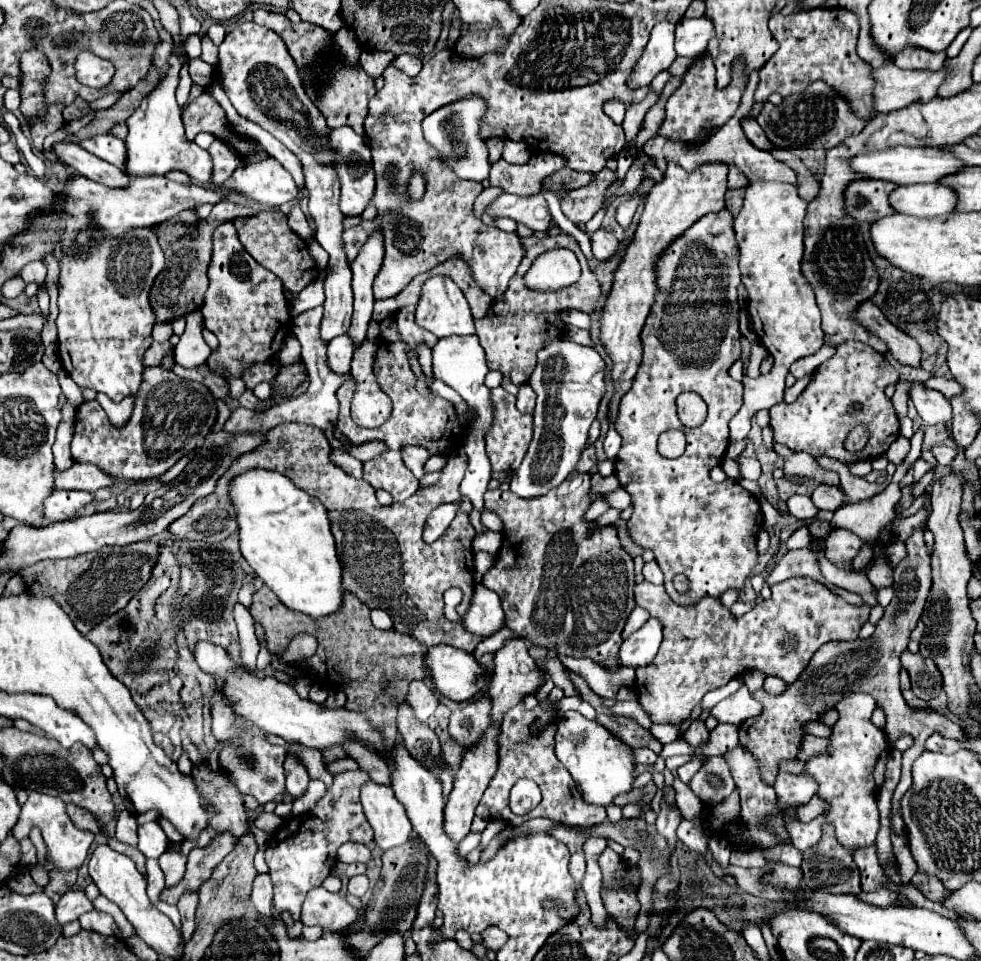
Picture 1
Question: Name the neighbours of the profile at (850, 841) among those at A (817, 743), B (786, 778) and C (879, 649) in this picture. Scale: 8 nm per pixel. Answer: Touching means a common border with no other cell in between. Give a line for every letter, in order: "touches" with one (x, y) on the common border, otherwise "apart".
A: touches (818, 752)
B: touches (813, 780)
C: touches (859, 691)

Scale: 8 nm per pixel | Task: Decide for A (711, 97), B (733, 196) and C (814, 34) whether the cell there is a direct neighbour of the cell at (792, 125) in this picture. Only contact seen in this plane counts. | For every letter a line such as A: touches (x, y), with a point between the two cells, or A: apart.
A: apart
B: apart
C: touches (835, 92)

